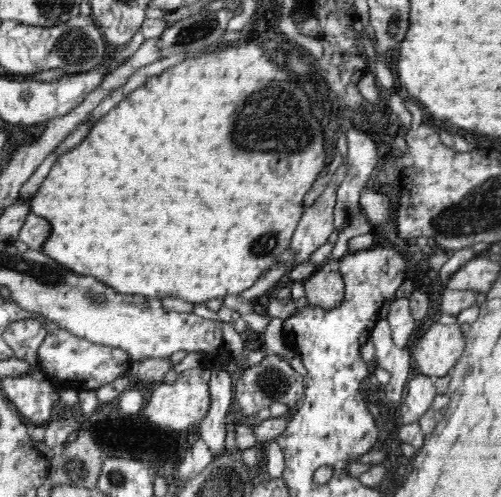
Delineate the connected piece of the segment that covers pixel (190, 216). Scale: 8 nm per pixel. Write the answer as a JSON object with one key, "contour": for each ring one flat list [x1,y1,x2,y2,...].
{"contour":[[248,37,241,45,227,46,223,50,207,51,186,58,160,75,151,76,142,86,130,92,105,116,95,121,89,135,80,145,63,153,55,161,49,177,30,200,30,213,47,219,53,229,41,251,53,262,77,275,91,275,117,293,142,295,147,299,163,300,163,297,173,295,188,303,206,304,212,299,237,295,249,289,257,277,267,272,275,257,279,257,289,247,291,235,305,209,305,193,311,189,325,165,323,131,311,113,309,96,299,83,297,74,285,71,273,63,255,39]]}

